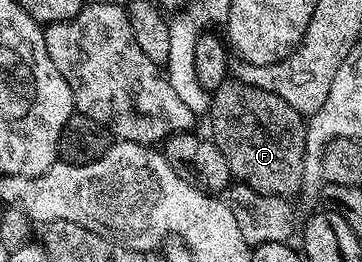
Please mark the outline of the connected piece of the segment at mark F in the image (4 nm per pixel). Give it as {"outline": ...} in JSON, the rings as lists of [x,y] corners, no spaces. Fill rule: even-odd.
{"outline":[[[227,80],[212,91],[207,119],[213,129],[211,140],[223,152],[229,165],[229,173],[240,185],[255,188],[260,194],[274,194],[289,198],[297,189],[302,189],[304,176],[304,144],[306,119],[287,100],[279,100],[275,92],[263,92],[251,84]]]}

